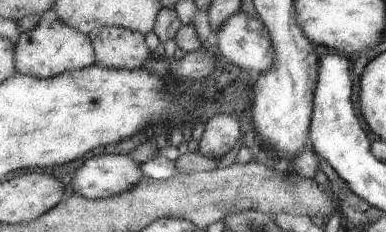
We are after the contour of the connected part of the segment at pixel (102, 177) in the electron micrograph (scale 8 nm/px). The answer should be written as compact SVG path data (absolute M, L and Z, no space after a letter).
M102 154L88 158L76 168L68 186L73 194L86 199L106 199L130 189L141 177L140 164L134 163L127 155Z

